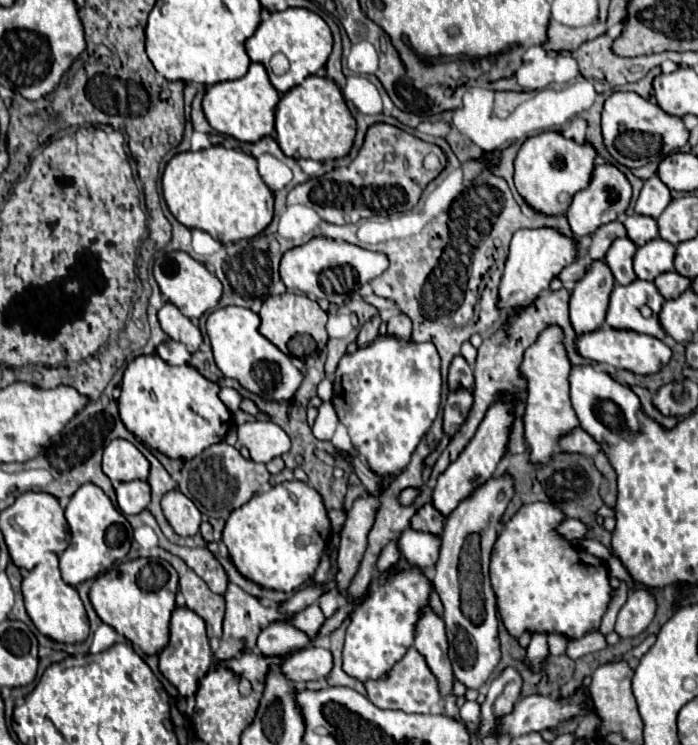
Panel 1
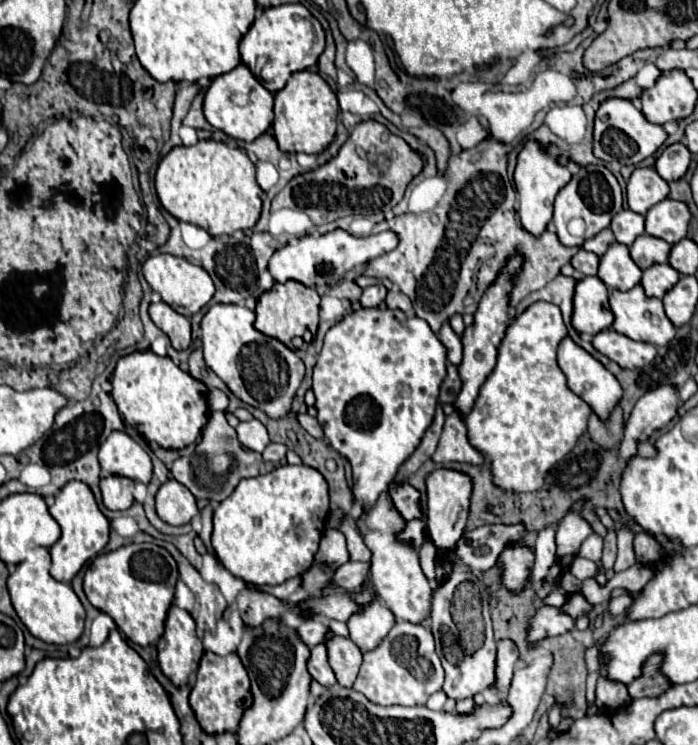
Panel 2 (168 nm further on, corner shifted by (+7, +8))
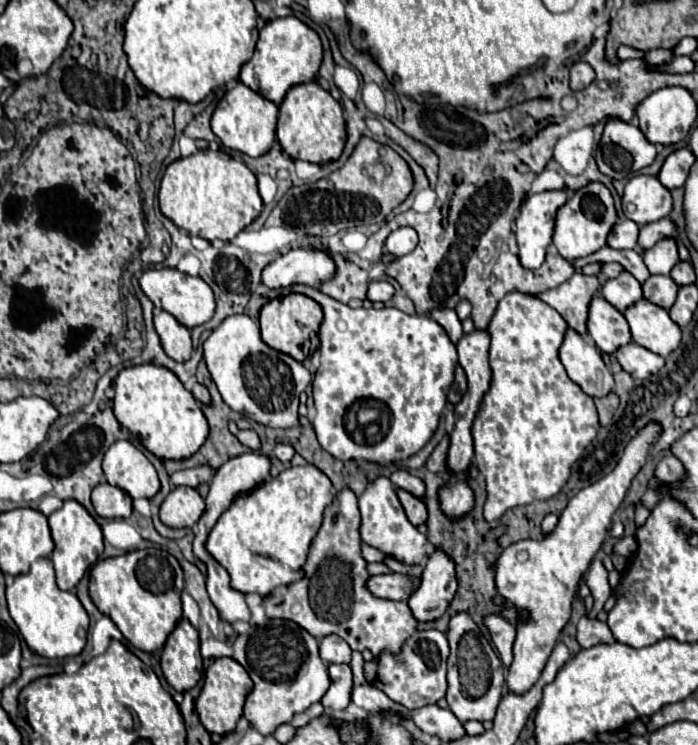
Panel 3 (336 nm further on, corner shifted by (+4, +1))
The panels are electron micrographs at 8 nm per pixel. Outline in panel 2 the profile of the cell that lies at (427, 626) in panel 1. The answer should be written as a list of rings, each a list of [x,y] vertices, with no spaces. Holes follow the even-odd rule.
[[[381,492],[375,506],[371,510],[361,512],[359,528],[361,528],[363,542],[373,552],[371,582],[375,584],[379,598],[385,602],[385,606],[389,606],[389,610],[397,618],[415,622],[415,624],[423,622],[425,616],[429,614],[433,590],[421,570],[417,548],[409,540],[399,540],[399,534],[405,530],[405,520],[391,504],[389,492]]]

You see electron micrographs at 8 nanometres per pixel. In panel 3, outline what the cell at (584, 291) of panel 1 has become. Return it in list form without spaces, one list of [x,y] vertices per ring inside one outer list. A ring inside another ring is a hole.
[[[600,293],[592,297],[586,327],[596,347],[604,353],[614,353],[620,345],[626,345],[632,339],[624,315]]]

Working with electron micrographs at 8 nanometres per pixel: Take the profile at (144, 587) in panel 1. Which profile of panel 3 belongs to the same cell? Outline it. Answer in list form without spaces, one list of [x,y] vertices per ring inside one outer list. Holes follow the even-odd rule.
[[[138,549],[120,557],[110,557],[98,561],[90,569],[88,591],[100,613],[108,615],[122,635],[142,651],[160,651],[166,643],[166,637],[176,627],[182,617],[180,593],[184,589],[182,569],[166,549]],[[146,579],[146,589],[138,581]]]

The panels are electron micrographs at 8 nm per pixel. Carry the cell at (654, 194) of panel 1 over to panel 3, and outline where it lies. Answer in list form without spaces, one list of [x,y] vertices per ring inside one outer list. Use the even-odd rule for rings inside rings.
[[[636,175],[626,183],[622,211],[638,225],[646,225],[670,215],[672,195],[656,177]]]

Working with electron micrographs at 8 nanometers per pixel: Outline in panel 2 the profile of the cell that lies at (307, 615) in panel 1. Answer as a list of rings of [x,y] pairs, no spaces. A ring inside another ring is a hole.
[[[331,634],[331,644],[327,644],[327,652],[337,682],[345,688],[353,688],[353,682],[361,666],[361,650],[351,640]]]

